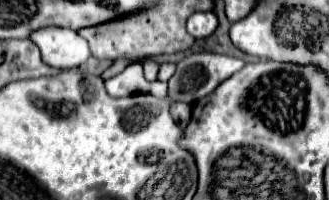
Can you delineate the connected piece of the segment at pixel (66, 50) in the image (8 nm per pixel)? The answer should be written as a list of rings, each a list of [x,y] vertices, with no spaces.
[[[43,27],[29,35],[29,39],[39,47],[43,63],[55,69],[71,69],[81,67],[89,57],[89,47],[77,31]]]

